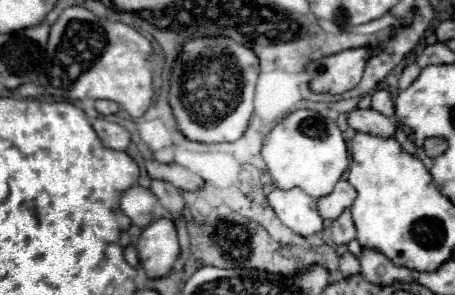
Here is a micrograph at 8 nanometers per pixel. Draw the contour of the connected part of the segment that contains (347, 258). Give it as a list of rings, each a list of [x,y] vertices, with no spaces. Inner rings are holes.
[[[347,252],[345,256],[341,256],[341,272],[345,274],[345,276],[353,276],[353,274],[359,274],[361,272],[361,266],[359,266],[359,260],[351,254],[351,252]]]

